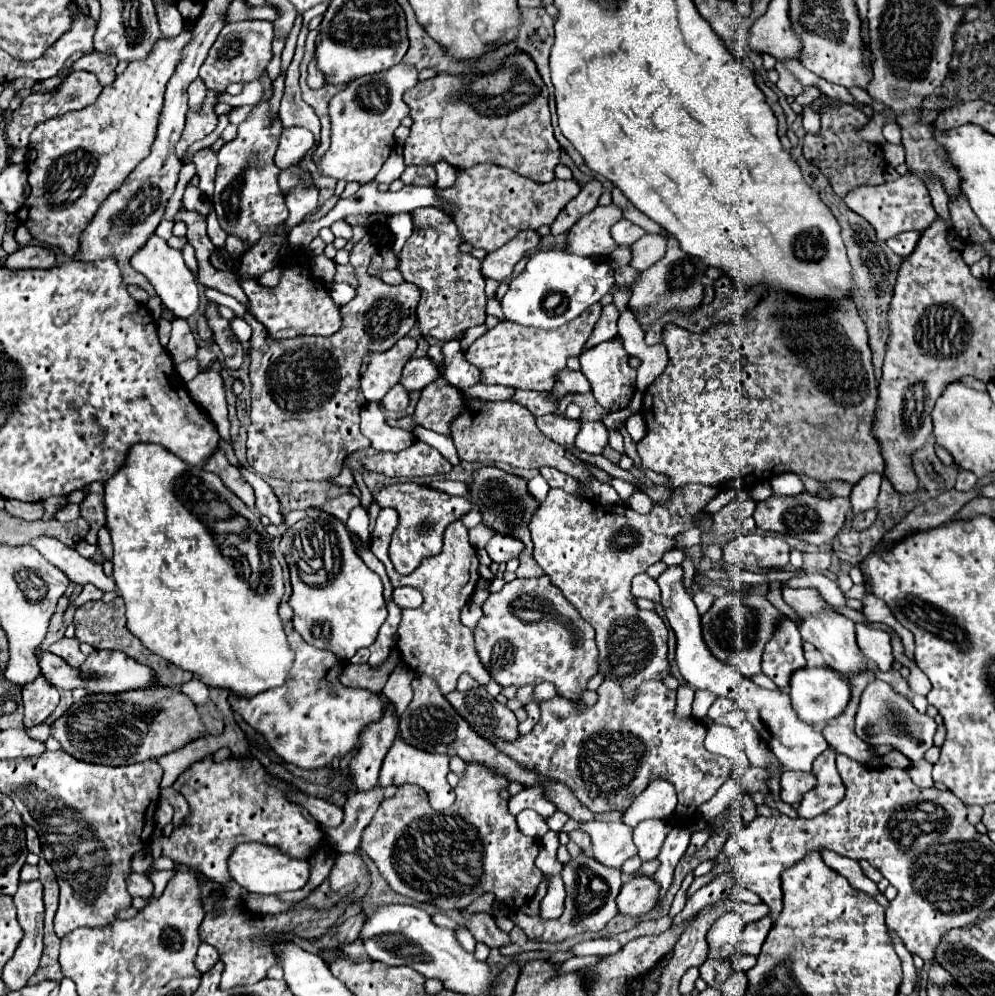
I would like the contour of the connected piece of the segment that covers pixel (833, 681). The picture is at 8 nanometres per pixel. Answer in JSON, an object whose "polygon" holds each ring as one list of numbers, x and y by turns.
{"polygon":[[815,666,815,668,799,668,791,676,791,704,797,712,801,722,807,722,811,726,825,726,829,720,843,714,851,700,851,684,849,674,837,672,829,666]]}

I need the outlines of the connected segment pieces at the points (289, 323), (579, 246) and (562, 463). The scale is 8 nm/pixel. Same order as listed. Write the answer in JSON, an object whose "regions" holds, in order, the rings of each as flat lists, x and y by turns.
{"regions":[[[301,254,295,258,287,258,285,266,281,268,279,284,269,288,259,282,257,276,243,278,241,288,249,298,253,316,265,324,267,332,273,338,293,338,293,336,331,336,341,328,341,304,337,304,323,282,319,282,309,268,309,254]],[[617,204,597,206,585,218,581,218,569,232,565,248,577,256,609,256,619,248,611,236,611,226,623,218,623,210]],[[465,398,459,416,455,416,451,422,451,438,463,462,505,462,519,468,553,466,577,480,587,480,591,476,591,472,587,472,583,466,571,462,559,444,543,436,535,426,535,416,515,400,487,402,481,398]]]}

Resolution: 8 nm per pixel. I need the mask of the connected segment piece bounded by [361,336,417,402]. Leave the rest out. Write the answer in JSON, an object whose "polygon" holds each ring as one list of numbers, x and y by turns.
{"polygon":[[401,338,391,350,367,354,369,368,361,376,361,390,367,400,381,400,387,390,399,382,399,374,405,362,413,356,417,342,413,338]]}

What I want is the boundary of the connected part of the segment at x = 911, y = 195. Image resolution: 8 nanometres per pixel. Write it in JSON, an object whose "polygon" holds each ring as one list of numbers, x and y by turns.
{"polygon":[[905,174,893,182,883,182,879,186,859,186,845,196,845,204,853,212,863,216,875,228,877,238,883,242,901,232,909,232,909,230,923,232,937,218,927,186,923,186,923,182,911,174]]}

